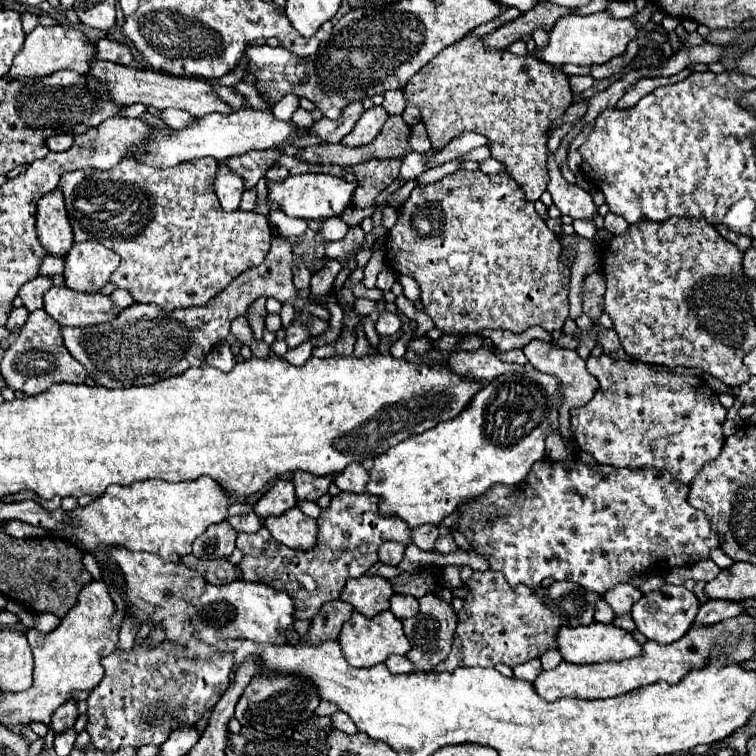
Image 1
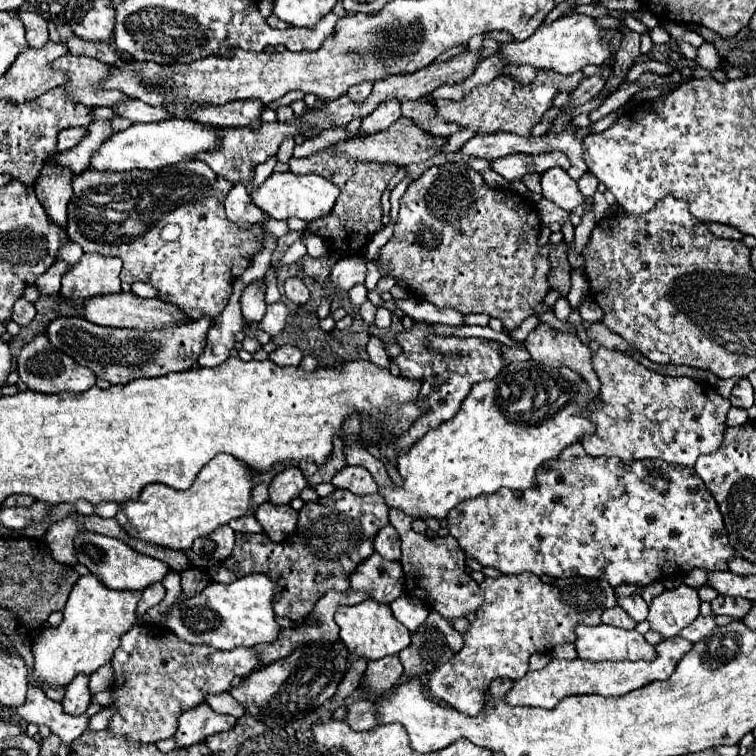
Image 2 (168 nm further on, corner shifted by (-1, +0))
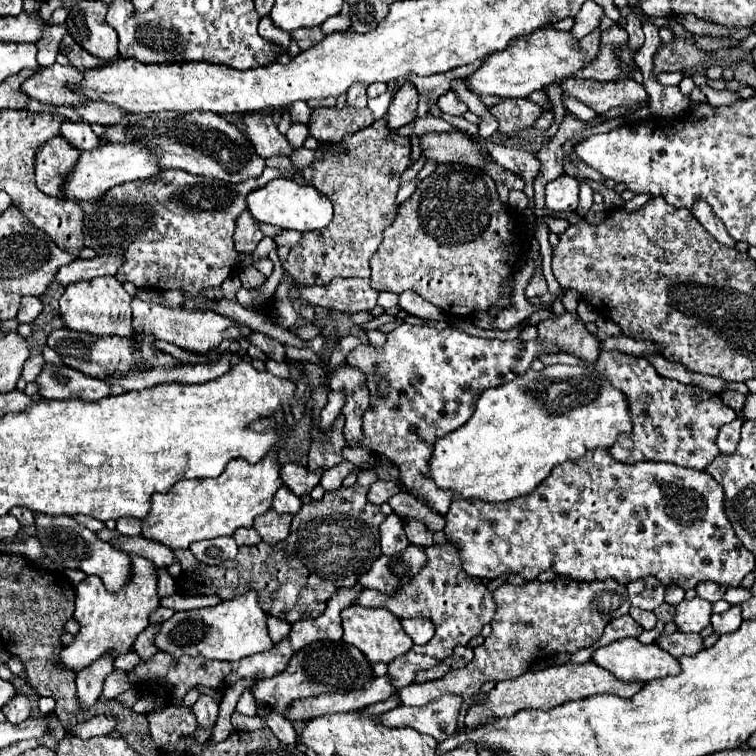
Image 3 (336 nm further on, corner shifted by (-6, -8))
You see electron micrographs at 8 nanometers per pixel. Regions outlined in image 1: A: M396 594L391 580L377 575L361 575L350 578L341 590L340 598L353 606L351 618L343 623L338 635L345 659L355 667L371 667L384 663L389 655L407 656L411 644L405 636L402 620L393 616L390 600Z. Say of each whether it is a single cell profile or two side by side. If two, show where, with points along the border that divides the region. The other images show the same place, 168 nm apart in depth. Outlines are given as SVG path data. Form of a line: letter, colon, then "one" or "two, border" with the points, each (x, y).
A: two, border (354, 610), (356, 609), (366, 616), (372, 616), (381, 610), (389, 610)

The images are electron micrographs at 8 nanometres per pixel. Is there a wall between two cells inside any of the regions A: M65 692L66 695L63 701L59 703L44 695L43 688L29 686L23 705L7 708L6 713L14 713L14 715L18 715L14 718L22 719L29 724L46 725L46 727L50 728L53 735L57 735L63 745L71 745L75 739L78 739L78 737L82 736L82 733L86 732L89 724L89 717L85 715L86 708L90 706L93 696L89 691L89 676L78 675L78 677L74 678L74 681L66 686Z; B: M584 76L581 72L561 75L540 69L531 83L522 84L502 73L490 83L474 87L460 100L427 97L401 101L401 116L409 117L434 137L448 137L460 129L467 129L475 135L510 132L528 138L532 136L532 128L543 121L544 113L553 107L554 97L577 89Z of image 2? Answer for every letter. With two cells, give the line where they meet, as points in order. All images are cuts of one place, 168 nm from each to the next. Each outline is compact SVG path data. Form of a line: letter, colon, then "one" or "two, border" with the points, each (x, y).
A: two, border (61, 703), (62, 709), (68, 714), (84, 714)
B: two, border (433, 98), (432, 103), (435, 112), (445, 121), (453, 122), (460, 128)

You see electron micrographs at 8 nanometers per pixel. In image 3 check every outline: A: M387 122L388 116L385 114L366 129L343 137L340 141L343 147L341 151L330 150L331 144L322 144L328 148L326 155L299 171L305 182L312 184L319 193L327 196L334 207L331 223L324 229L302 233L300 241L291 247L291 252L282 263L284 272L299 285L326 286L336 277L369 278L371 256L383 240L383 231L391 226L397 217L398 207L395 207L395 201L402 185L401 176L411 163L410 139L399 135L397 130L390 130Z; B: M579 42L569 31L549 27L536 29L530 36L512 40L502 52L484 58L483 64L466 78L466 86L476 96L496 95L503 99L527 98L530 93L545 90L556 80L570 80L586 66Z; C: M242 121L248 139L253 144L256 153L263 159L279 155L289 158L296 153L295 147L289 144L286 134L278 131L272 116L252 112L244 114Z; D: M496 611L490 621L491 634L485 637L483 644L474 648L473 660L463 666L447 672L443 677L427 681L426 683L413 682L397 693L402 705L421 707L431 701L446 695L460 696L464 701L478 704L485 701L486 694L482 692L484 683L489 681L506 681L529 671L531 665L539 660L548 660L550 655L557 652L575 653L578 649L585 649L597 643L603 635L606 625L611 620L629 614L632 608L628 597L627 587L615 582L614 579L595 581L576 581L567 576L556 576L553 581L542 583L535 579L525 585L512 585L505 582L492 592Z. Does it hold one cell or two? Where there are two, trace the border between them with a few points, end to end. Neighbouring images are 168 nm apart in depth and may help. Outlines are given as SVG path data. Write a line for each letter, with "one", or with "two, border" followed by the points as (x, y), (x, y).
A: one
B: one
C: one
D: one

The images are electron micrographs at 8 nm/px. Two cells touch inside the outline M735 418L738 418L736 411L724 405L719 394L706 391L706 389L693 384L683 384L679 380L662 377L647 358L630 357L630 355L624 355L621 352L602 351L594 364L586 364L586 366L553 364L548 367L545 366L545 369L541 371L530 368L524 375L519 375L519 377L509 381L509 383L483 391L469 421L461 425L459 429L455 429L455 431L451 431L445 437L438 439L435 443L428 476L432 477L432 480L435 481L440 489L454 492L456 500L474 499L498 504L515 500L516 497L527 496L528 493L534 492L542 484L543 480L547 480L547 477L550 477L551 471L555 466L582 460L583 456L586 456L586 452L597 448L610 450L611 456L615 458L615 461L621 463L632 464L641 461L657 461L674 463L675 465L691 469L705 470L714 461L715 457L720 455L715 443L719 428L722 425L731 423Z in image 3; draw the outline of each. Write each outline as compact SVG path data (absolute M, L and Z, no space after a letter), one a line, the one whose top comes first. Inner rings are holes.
M600 352L594 367L625 394L629 404L632 433L621 435L610 447L615 461L629 464L657 461L705 470L720 455L715 443L719 428L738 415L723 404L719 394L662 377L647 358L630 357L621 352Z
M553 364L548 367L545 366L545 369L541 371L530 368L524 375L519 375L519 377L516 377L513 381L509 381L509 383L483 391L477 401L473 416L469 418L469 421L461 425L459 429L455 429L455 431L451 431L445 437L438 439L435 443L428 476L432 477L432 480L435 481L440 489L454 492L456 500L474 499L498 504L515 500L516 497L527 496L528 493L534 492L542 484L543 480L547 480L547 477L550 477L551 471L555 466L582 460L583 456L586 456L586 452L590 452L593 449L601 448L610 450L610 447L614 445L618 437L629 433L632 433L632 420L625 394L621 390L616 389L616 387L613 387L611 381L608 381L607 377L602 376L595 369L594 364L586 364L586 366Z

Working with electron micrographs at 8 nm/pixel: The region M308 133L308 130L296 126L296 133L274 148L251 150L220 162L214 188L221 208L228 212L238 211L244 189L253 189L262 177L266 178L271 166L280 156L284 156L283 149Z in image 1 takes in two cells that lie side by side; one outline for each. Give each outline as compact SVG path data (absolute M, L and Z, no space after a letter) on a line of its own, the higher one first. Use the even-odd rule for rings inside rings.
M296 126L296 133L284 139L280 145L265 150L251 150L242 155L229 157L225 160L226 168L238 175L244 181L244 189L253 189L262 177L266 178L267 171L279 159L284 156L283 149L292 144L298 137L308 135L309 131Z
M225 161L220 162L214 188L223 210L233 212L240 209L239 204L244 191L244 181L226 168Z

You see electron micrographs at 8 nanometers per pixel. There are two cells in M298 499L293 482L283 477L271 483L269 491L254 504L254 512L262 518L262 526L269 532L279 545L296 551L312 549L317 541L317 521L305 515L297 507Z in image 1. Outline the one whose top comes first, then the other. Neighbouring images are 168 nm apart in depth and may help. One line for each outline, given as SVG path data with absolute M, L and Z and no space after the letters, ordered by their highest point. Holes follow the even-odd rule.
M280 477L271 483L269 491L254 504L254 512L260 518L277 517L297 506L297 503L293 482Z
M297 506L277 517L262 518L262 526L279 545L296 551L312 549L317 541L317 521L305 515Z

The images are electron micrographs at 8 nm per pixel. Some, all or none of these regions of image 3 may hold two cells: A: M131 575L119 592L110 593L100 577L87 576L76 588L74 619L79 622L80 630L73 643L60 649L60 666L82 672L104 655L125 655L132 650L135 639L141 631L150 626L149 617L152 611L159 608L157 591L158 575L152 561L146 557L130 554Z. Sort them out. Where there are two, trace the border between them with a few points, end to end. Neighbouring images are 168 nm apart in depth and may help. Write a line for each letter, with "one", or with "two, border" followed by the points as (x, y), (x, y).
A: one

